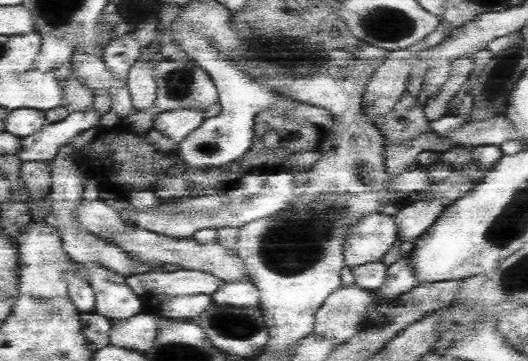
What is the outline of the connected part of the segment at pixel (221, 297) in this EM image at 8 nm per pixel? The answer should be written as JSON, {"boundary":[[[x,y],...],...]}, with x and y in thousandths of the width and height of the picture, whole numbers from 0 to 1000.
{"boundary":[[[428,778],[420,798],[400,814],[400,825],[426,845],[477,853],[477,859],[485,859],[481,867],[487,873],[492,861],[494,809],[477,778]]]}

